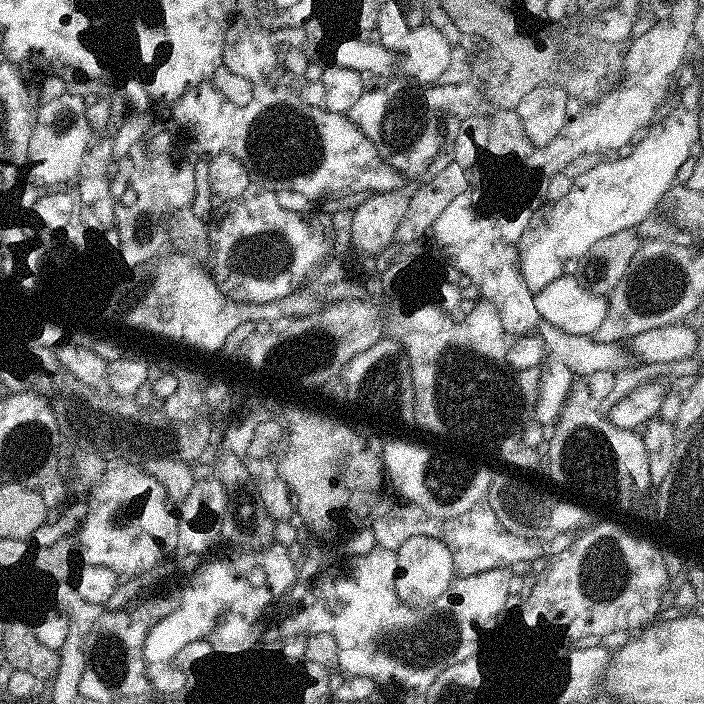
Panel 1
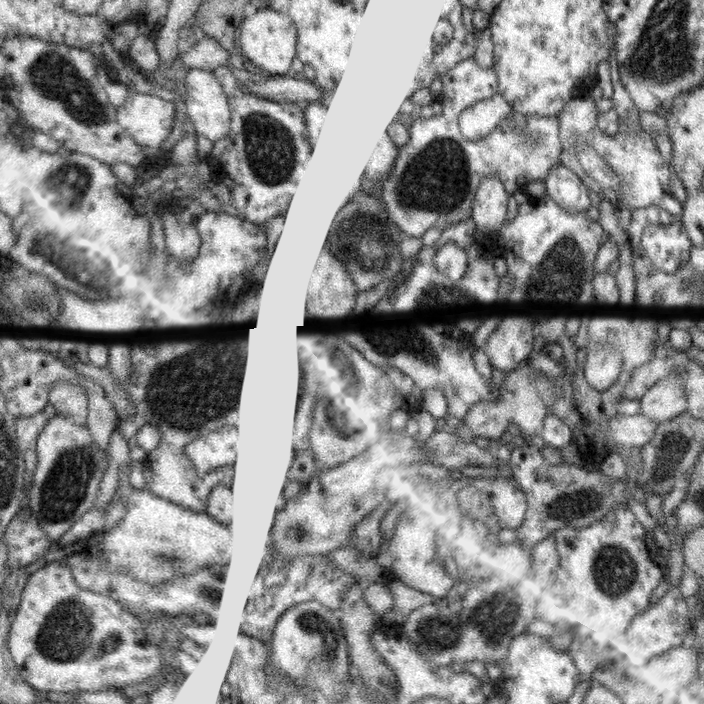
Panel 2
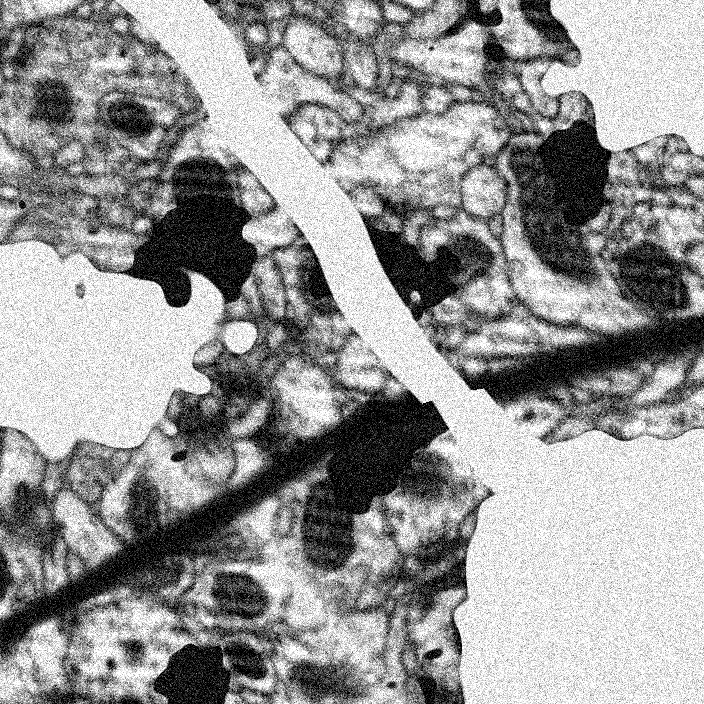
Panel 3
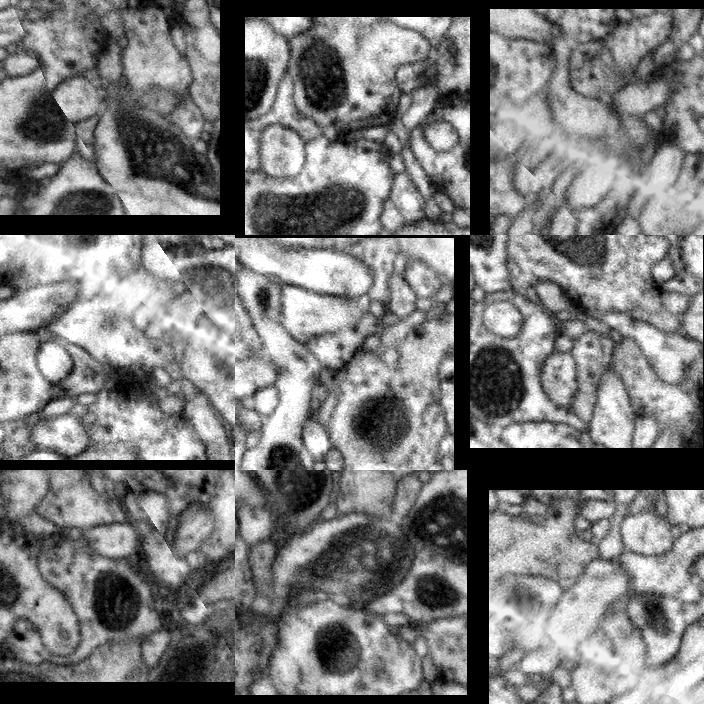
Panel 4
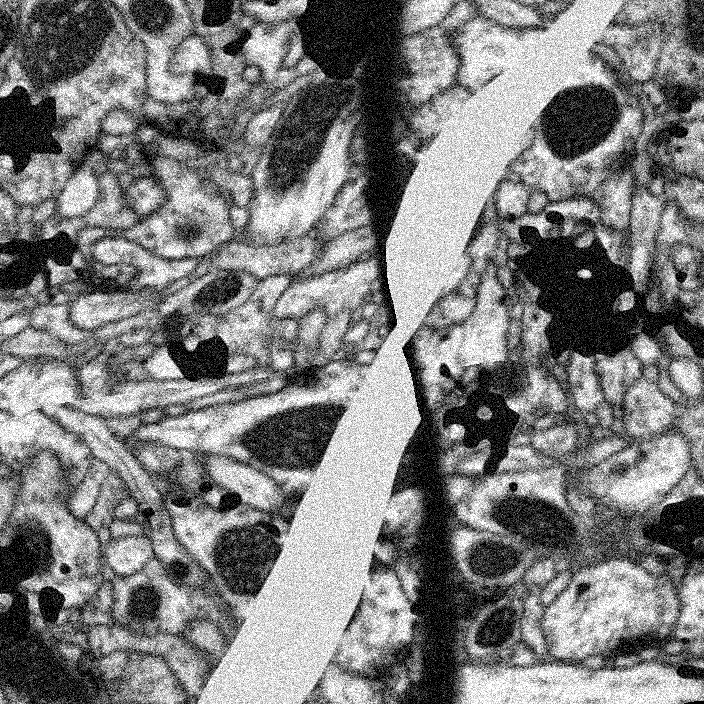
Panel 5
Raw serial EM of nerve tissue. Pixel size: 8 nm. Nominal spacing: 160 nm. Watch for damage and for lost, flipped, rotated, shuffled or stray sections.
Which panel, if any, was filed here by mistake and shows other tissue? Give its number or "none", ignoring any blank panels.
none

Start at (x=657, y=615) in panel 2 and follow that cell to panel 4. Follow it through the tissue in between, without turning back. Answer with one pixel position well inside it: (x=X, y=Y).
(x=118, y=541)

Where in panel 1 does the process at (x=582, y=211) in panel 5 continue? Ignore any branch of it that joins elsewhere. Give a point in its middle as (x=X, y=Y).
(x=614, y=197)

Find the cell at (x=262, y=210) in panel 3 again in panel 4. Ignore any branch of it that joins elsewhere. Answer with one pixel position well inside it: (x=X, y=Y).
(x=618, y=629)

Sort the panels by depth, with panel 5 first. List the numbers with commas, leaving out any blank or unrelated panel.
5, 3, 4, 1, 2

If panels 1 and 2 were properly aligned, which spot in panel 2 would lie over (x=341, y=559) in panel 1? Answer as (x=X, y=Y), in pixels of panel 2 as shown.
(x=403, y=622)

